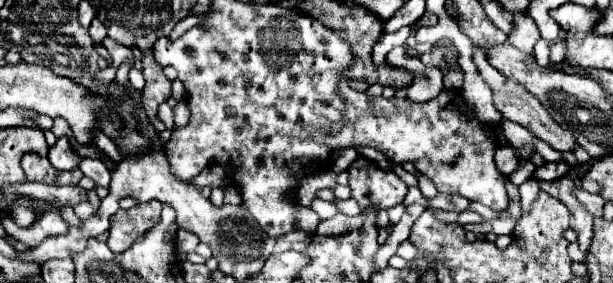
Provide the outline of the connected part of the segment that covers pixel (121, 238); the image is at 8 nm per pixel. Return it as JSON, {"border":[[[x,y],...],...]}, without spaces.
{"border":[[[151,202],[147,210],[143,208],[143,204],[131,210],[119,210],[117,214],[111,216],[111,228],[107,240],[109,248],[113,252],[123,252],[125,248],[129,248],[129,244],[133,244],[133,240],[149,232],[159,220],[159,216],[161,216],[159,202]]]}

